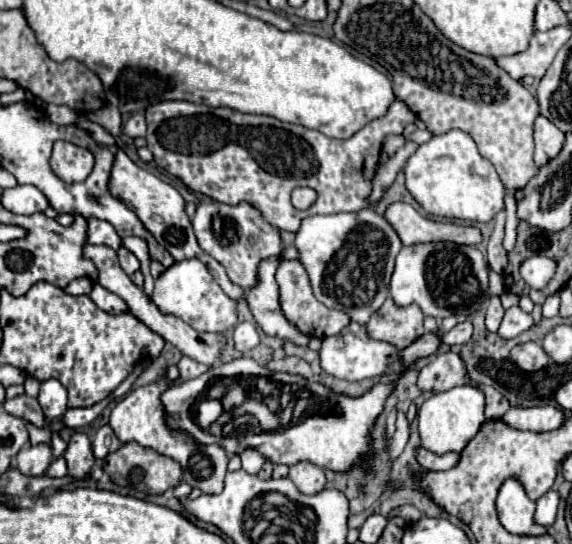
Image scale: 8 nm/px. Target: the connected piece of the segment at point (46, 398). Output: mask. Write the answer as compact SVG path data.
M49 379L49 381L41 383L41 391L39 391L37 399L39 399L41 409L43 409L47 419L57 419L67 409L67 391L55 379Z

